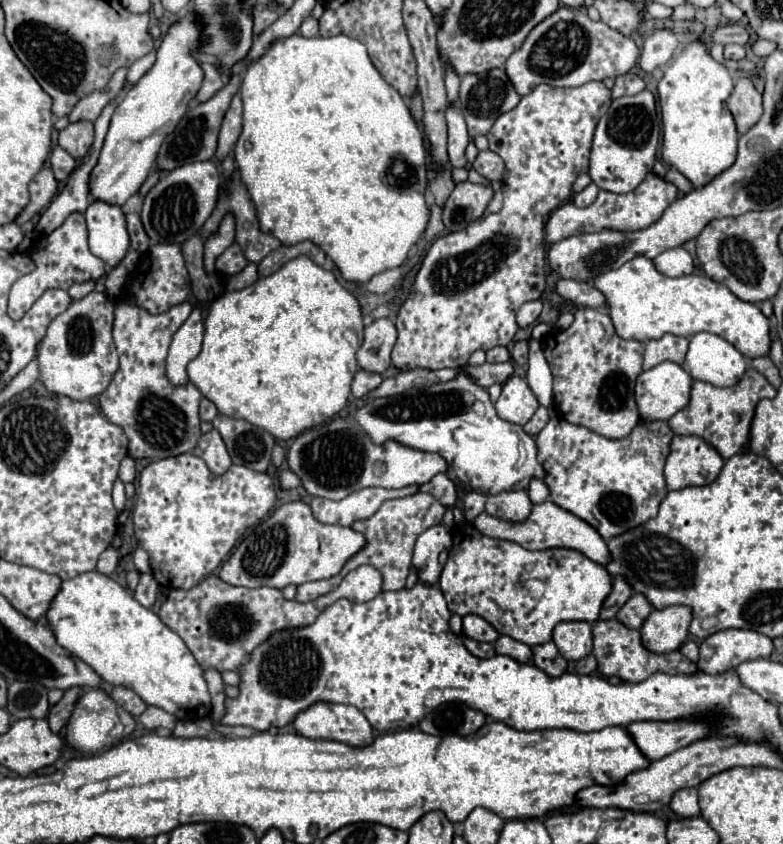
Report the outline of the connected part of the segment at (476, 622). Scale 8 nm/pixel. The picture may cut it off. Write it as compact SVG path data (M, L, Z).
M466 615L462 619L462 631L464 635L468 635L470 639L476 639L476 641L486 641L486 643L494 643L500 635L498 631L488 623L484 621L482 617L478 615Z

